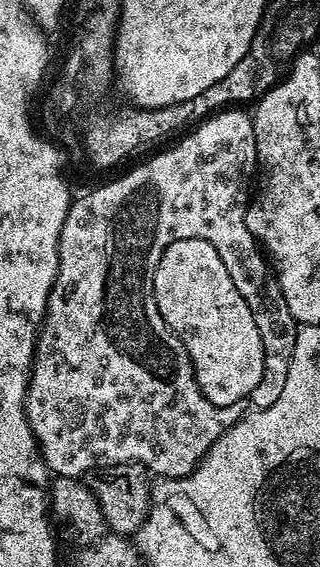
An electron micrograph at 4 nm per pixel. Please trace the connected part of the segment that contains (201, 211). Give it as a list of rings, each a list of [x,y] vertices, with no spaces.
[[[221,110],[197,124],[200,125],[185,140],[178,141],[173,148],[168,148],[165,152],[150,157],[145,164],[130,169],[125,176],[120,176],[117,180],[112,180],[109,184],[104,184],[101,188],[86,193],[85,196],[77,195],[73,199],[71,207],[68,208],[66,222],[60,231],[58,274],[54,286],[50,290],[48,313],[44,315],[44,322],[40,325],[40,334],[36,337],[36,354],[32,358],[32,371],[28,378],[28,393],[24,396],[22,409],[22,415],[28,419],[28,428],[32,431],[37,446],[40,447],[41,458],[48,463],[49,470],[56,476],[80,478],[85,475],[83,472],[89,471],[88,473],[91,473],[93,470],[109,468],[115,464],[143,464],[157,477],[177,480],[179,476],[191,474],[200,465],[201,458],[208,453],[210,446],[214,446],[214,442],[218,442],[220,435],[231,424],[235,424],[240,419],[242,412],[239,407],[219,408],[217,405],[212,405],[200,393],[199,384],[193,375],[192,362],[187,351],[181,347],[179,337],[168,328],[162,314],[156,309],[155,294],[152,290],[155,270],[158,269],[159,259],[162,258],[163,251],[172,242],[177,242],[178,239],[205,239],[206,242],[210,242],[218,252],[219,257],[222,258],[222,262],[226,264],[226,269],[229,271],[234,286],[248,304],[248,308],[253,312],[258,330],[261,331],[262,346],[265,348],[265,370],[261,382],[258,383],[258,386],[255,386],[251,394],[251,407],[258,409],[270,406],[278,399],[278,394],[282,394],[282,386],[286,386],[286,370],[290,370],[298,325],[290,314],[290,310],[286,310],[286,298],[282,298],[280,283],[276,280],[265,253],[246,226],[250,185],[258,172],[251,115],[247,111],[244,113],[244,110]]]

